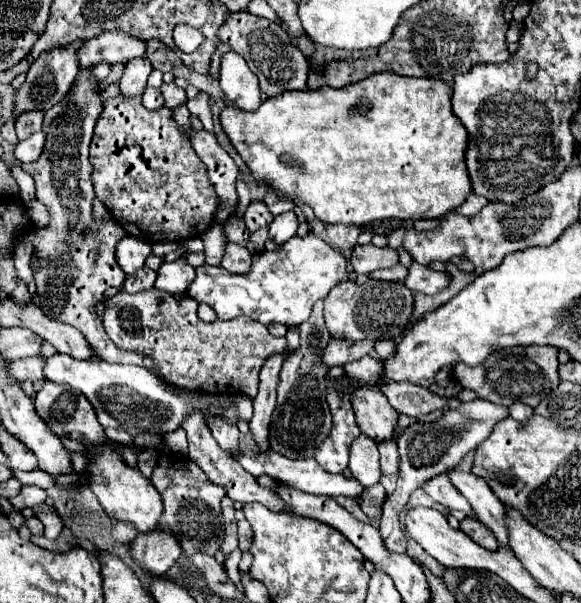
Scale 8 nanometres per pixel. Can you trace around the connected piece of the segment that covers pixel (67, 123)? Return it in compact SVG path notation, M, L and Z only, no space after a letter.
M91 66L79 70L75 84L69 90L67 108L59 118L55 118L47 132L43 154L37 162L21 164L21 168L33 176L37 200L47 206L51 218L45 228L35 226L27 234L39 262L39 266L31 270L37 284L37 294L41 296L39 308L45 316L81 330L95 354L105 362L139 364L155 370L153 362L147 356L117 348L109 340L99 316L95 314L103 292L109 286L121 288L125 282L119 264L115 264L115 244L125 236L122 225L113 218L107 220L107 224L95 224L95 220L91 220L95 190L91 182L93 168L89 162L89 144L95 122L103 110L103 90L99 90L97 84L99 82L91 76Z

